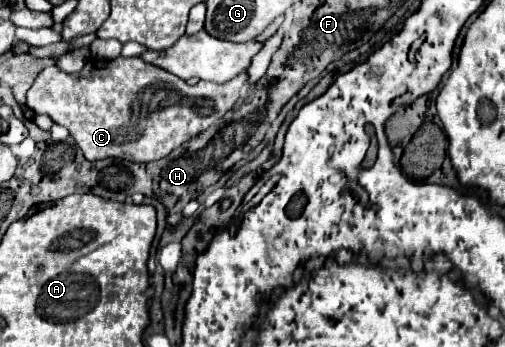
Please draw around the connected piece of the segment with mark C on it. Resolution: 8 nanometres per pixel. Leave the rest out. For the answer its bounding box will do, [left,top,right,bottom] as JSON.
[28,58,248,162]

